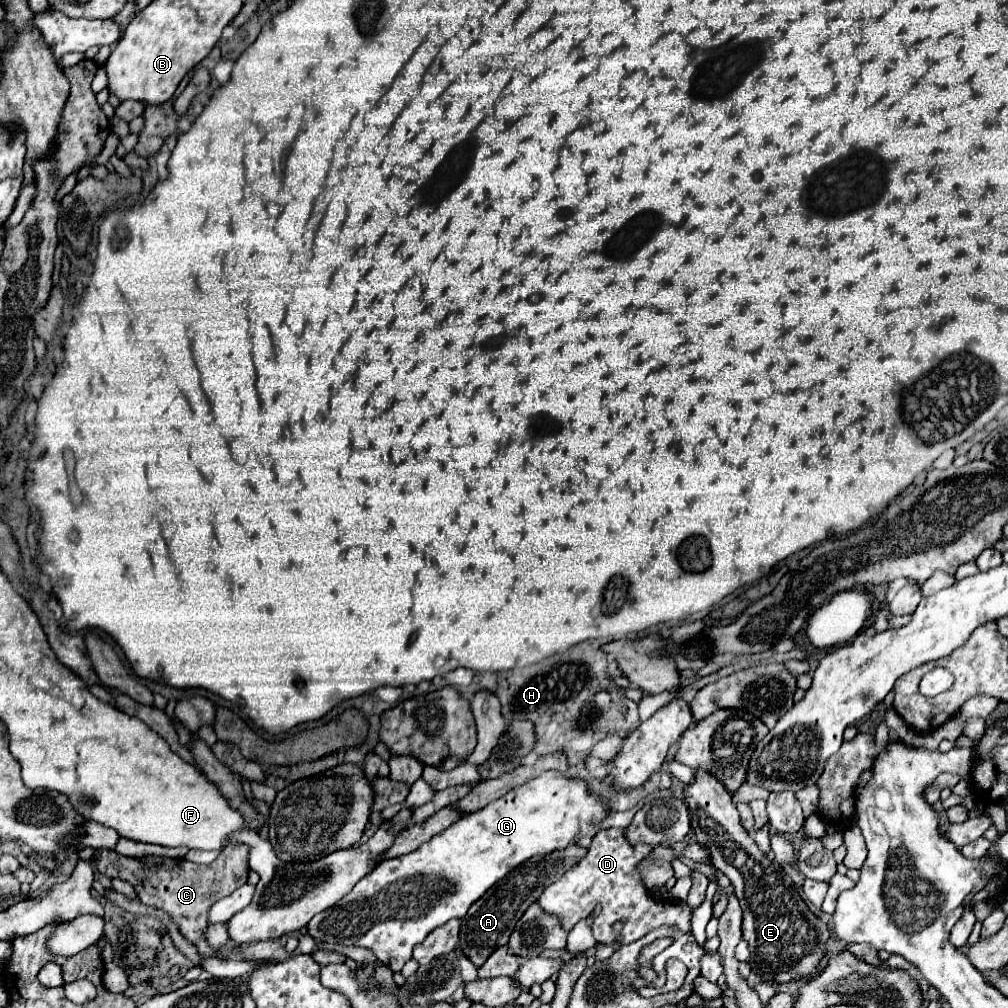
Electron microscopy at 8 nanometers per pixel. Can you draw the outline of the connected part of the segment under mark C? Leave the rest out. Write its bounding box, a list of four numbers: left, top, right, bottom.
[94,843,250,957]

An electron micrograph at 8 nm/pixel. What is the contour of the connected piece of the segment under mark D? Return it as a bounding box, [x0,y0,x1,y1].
[538,829,690,943]

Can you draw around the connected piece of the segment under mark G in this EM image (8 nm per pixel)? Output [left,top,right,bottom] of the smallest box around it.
[308,771,612,971]

